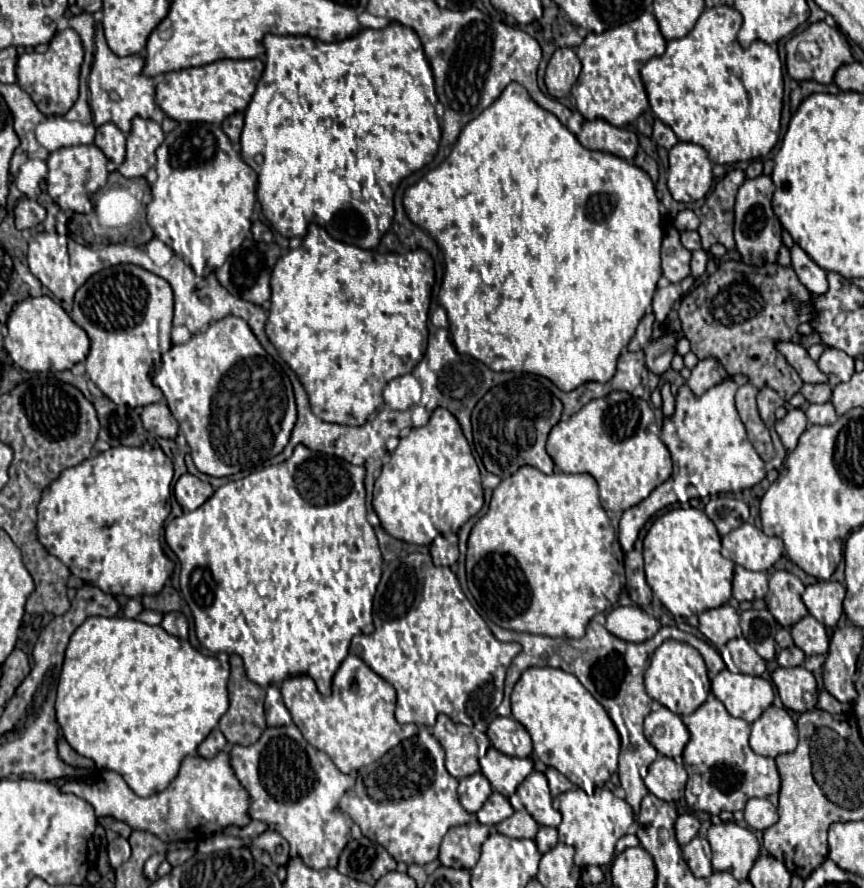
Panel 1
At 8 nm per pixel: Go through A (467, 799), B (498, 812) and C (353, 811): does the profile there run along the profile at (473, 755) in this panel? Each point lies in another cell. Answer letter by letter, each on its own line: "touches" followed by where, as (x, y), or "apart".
A: touches (469, 775)
B: apart
C: touches (444, 755)

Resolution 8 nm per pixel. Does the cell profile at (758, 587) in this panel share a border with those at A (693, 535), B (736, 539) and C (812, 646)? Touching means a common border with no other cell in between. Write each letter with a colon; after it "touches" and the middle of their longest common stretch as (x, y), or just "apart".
A: touches (731, 582)
B: touches (751, 569)
C: apart

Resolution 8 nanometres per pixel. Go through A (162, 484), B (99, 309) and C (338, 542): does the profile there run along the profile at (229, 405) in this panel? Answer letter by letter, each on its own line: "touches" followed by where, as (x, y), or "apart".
A: apart
B: touches (157, 385)
C: touches (249, 473)

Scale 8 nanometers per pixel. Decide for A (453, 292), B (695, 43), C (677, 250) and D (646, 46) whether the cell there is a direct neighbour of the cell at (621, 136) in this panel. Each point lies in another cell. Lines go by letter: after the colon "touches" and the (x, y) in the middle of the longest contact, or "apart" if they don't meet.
A: touches (602, 151)
B: apart
C: apart
D: touches (606, 121)

